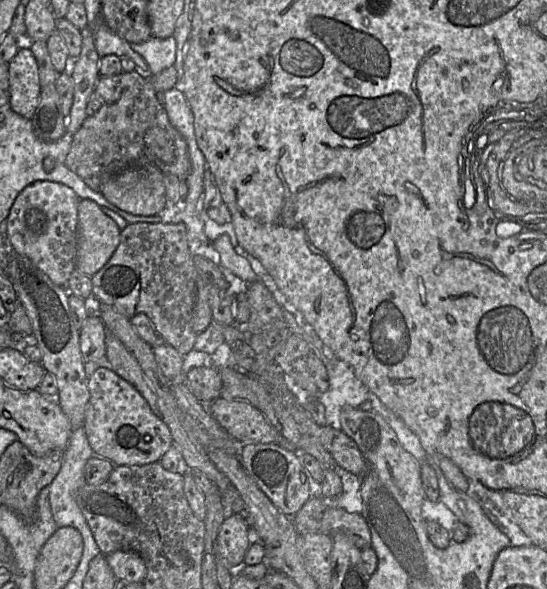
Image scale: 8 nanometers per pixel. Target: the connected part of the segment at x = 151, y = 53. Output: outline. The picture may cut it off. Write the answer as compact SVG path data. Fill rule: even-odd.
M150 37L143 43L131 43L131 48L146 61L153 75L171 67L176 59L176 41L168 38Z

